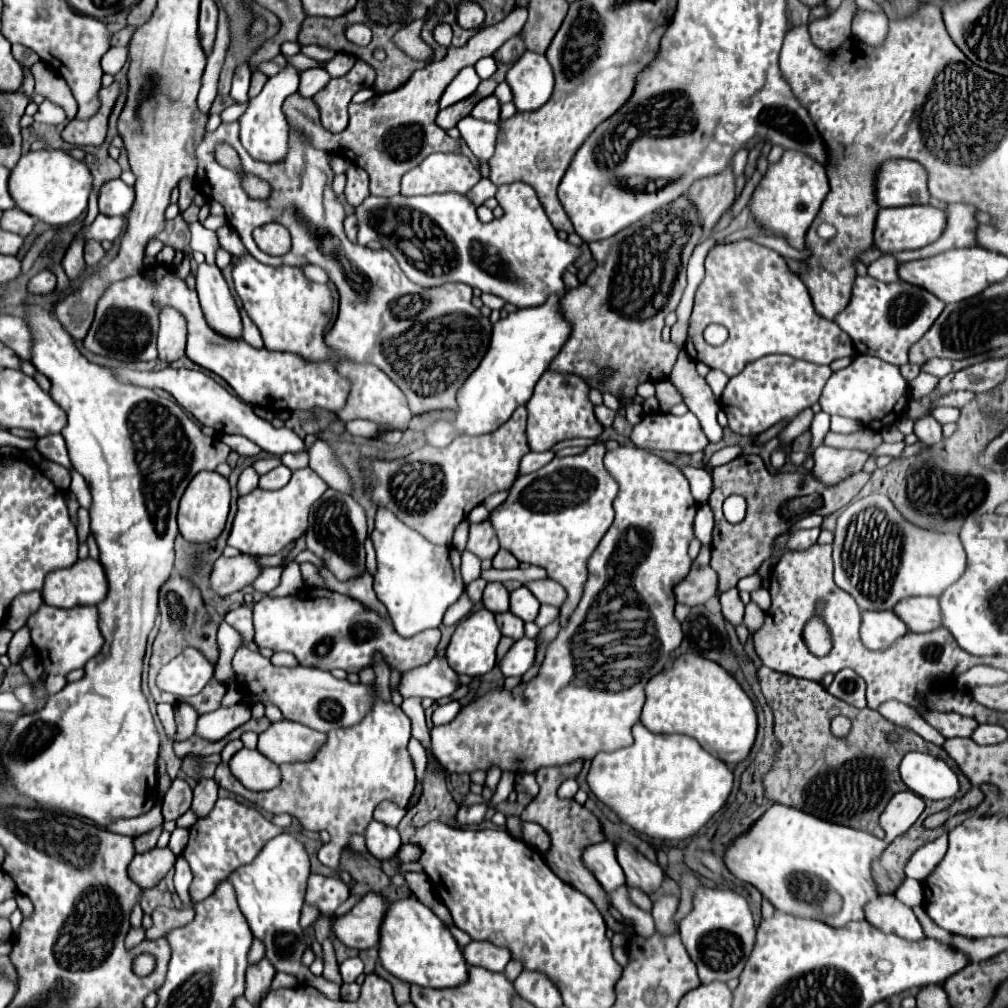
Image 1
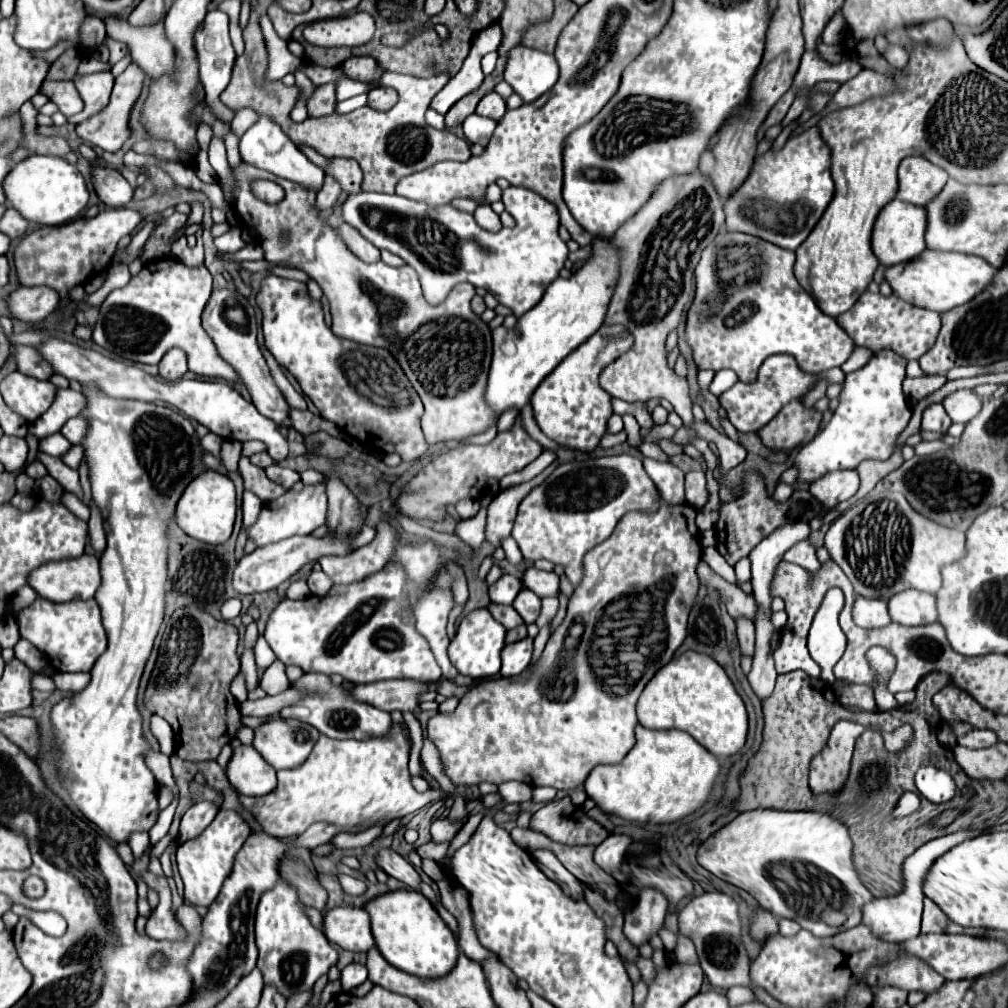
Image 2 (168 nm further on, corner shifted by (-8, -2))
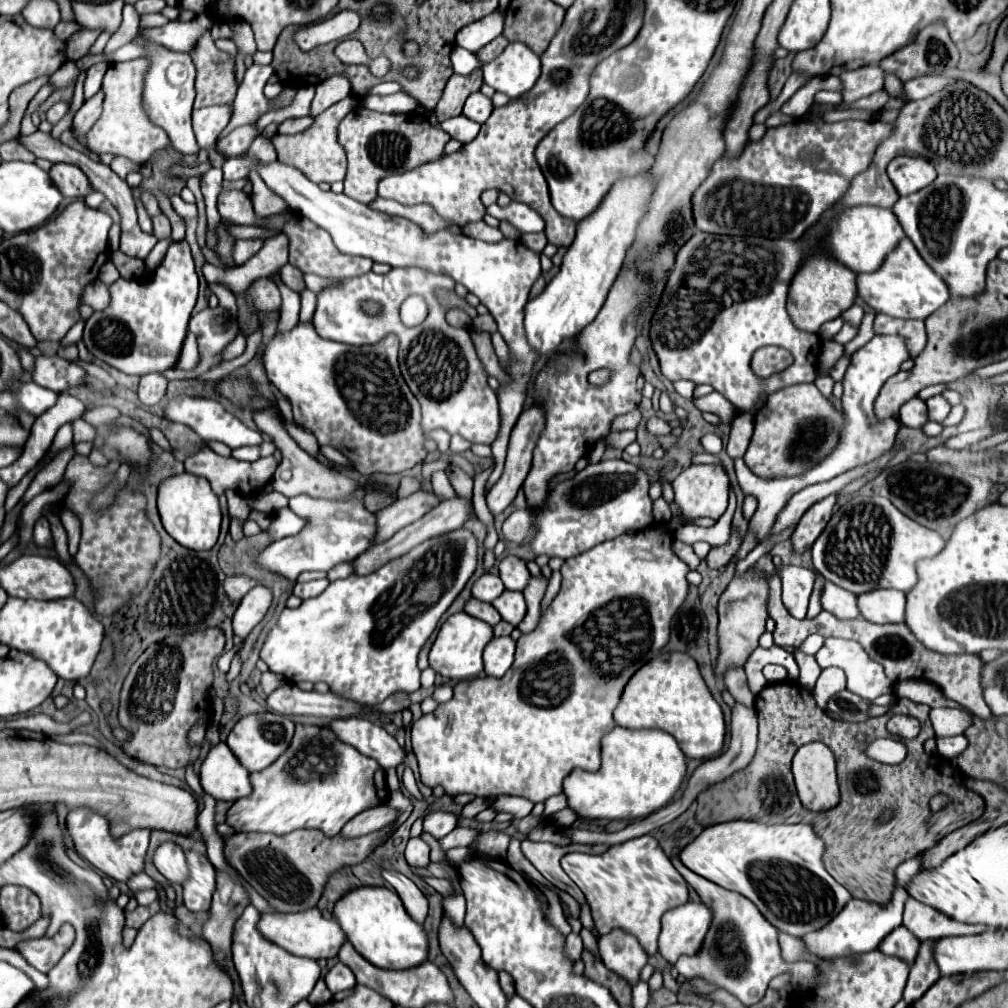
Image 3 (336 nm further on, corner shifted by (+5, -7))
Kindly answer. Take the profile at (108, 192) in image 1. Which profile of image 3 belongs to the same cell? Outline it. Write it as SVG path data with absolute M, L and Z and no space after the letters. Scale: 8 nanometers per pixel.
M68 163L52 165L50 179L56 181L56 187L60 187L60 193L70 199L84 199L92 191L90 181L76 165L68 165Z

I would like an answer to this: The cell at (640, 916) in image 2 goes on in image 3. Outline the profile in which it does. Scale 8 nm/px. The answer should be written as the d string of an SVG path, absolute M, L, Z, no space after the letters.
M616 929L610 935L602 935L598 947L602 961L610 971L616 971L616 975L624 975L630 987L640 981L640 971L648 963L648 957L644 955L644 949L636 941L636 937Z

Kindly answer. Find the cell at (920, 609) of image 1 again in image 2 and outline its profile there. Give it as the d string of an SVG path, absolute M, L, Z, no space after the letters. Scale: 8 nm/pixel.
M905 590L889 600L893 622L903 626L923 626L937 622L937 598L919 590Z

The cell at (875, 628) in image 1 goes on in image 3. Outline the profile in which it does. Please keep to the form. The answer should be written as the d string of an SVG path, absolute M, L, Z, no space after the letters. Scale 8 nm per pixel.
M824 581L820 603L822 603L822 609L830 611L838 619L856 619L856 617L860 617L860 611L856 607L856 595L842 589L842 587L836 587L834 583Z

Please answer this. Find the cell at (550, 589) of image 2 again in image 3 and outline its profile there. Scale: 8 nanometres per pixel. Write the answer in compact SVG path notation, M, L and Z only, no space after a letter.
M506 555L500 561L498 569L500 569L500 579L502 579L506 589L522 591L528 585L530 571L526 569L526 563L522 559L518 559L516 555Z

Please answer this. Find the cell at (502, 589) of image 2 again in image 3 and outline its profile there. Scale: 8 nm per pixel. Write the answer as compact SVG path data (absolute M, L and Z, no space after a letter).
M484 573L482 577L476 579L474 587L472 587L472 597L492 603L496 597L500 597L504 591L504 583L498 579L498 575L494 573Z

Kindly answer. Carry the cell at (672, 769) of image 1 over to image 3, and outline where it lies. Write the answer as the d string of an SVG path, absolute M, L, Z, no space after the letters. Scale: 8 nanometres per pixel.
M614 727L608 735L604 735L600 745L602 745L602 767L596 773L576 769L564 779L564 795L568 799L568 807L576 815L584 819L638 819L648 817L650 813L670 803L686 773L686 757L672 735L660 729L632 731L624 727Z

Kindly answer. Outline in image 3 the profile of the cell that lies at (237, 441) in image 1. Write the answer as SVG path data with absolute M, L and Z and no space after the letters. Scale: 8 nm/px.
M202 447L198 453L194 453L192 457L188 457L188 459L184 461L184 469L186 469L188 473L196 473L196 475L200 475L200 477L206 477L206 479L210 481L212 491L214 491L216 495L222 495L224 491L232 489L232 491L236 491L238 495L242 495L244 499L254 499L254 497L258 497L258 493L262 491L262 487L272 481L272 475L274 475L276 467L278 467L278 461L276 461L274 457L264 457L264 459L258 459L258 461L254 461L254 463L248 463L248 461L236 461L236 459L232 459L232 457L220 457L220 455L216 455L216 453L214 453L212 449L208 449L208 447Z

